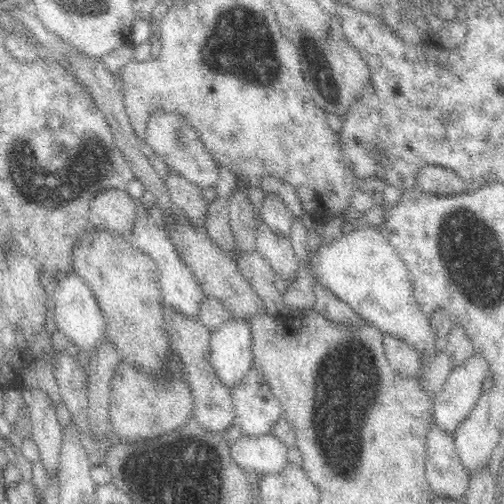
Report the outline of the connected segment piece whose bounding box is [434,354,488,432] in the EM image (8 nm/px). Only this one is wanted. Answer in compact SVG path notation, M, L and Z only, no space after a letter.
M473 354L464 368L454 370L442 394L434 398L436 422L448 432L456 430L456 426L470 414L480 396L480 384L486 378L488 370L476 356Z

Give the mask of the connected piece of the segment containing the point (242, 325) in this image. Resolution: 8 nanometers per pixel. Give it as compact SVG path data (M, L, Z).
M228 319L211 332L210 358L219 380L229 389L236 387L253 366L252 332L244 320Z

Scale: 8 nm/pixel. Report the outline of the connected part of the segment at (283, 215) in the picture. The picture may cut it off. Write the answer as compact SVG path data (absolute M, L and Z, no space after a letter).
M279 191L275 194L263 195L259 205L259 216L268 224L270 230L288 237L294 218L290 209L286 207L284 200L280 197L280 193Z

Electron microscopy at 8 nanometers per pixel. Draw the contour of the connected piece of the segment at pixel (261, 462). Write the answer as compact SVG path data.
M276 435L248 436L241 438L242 442L232 448L234 460L246 468L246 464L252 464L262 474L278 474L286 464L289 456L286 456L287 448Z

